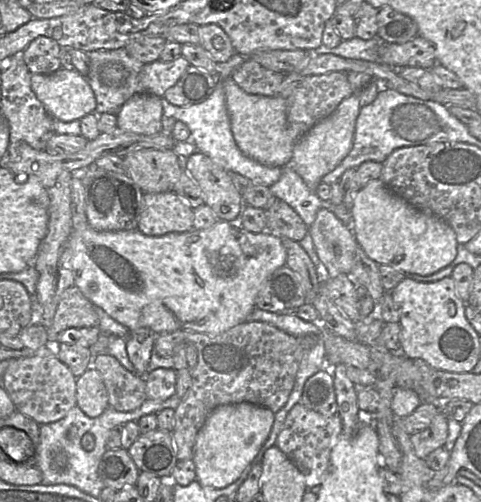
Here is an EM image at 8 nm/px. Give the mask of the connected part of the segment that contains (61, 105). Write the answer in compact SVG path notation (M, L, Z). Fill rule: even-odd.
M61 67L51 74L31 74L31 88L53 120L80 120L96 109L94 92L77 70Z

